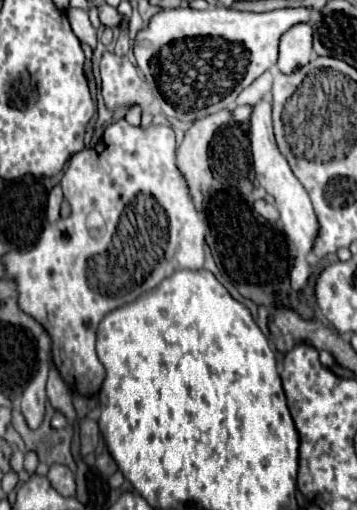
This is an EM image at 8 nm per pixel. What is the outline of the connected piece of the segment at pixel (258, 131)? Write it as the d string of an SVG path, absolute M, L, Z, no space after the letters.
M267 99L253 105L249 125L251 125L249 137L251 137L251 151L253 151L253 169L255 169L257 181L269 195L273 195L275 205L281 213L283 223L285 223L285 235L295 249L295 261L291 267L291 285L293 285L293 289L303 289L311 271L313 271L311 265L305 261L305 255L311 251L311 245L315 241L319 225L317 225L311 201L307 197L307 191L303 189L299 179L293 175L287 159L277 149L277 143L273 137L273 125L271 125L271 103Z

